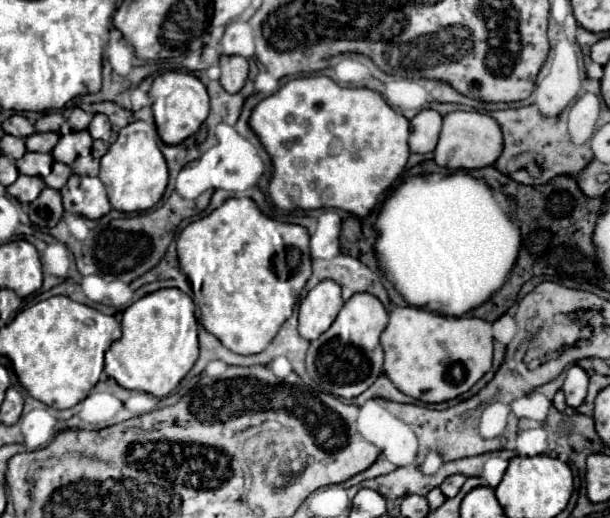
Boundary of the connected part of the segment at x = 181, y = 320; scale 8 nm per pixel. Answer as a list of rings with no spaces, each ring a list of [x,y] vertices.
[[[159,289],[155,293],[141,297],[139,301],[135,301],[133,305],[129,305],[123,311],[121,327],[123,327],[123,337],[119,341],[115,341],[109,347],[109,351],[105,353],[104,371],[125,389],[145,391],[145,393],[155,395],[155,397],[165,397],[191,371],[191,367],[195,365],[195,361],[199,357],[195,303],[189,295],[185,295],[179,289]]]

